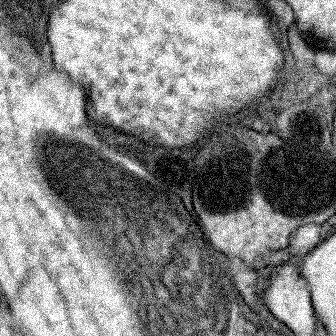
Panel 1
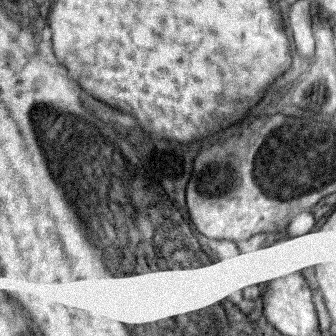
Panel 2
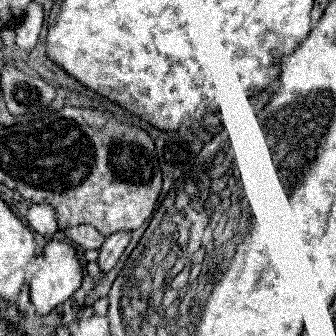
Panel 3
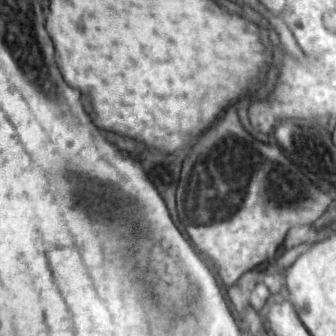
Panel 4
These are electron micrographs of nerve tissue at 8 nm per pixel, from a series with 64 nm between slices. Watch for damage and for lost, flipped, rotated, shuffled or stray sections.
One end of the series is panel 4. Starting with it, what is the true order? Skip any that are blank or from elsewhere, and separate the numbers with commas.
4, 1, 3, 2

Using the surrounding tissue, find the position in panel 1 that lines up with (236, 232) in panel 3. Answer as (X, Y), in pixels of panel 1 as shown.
(106, 247)

